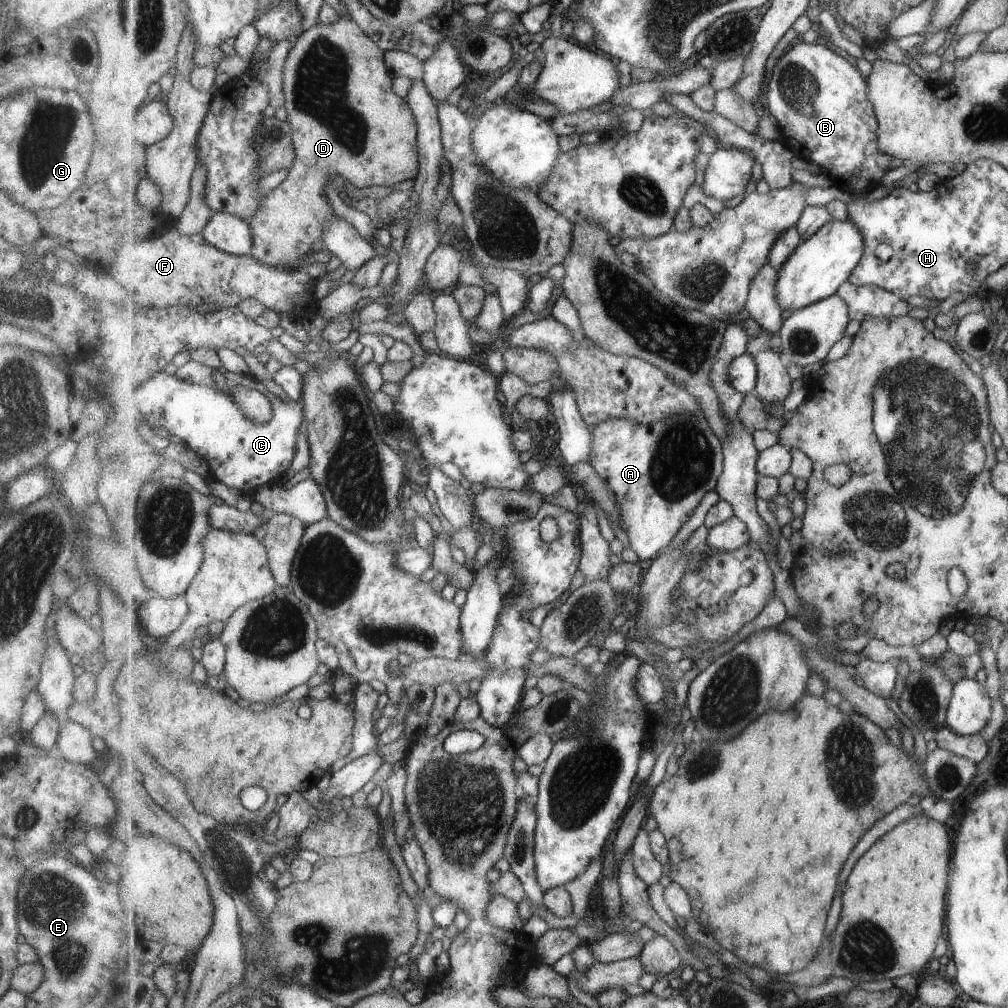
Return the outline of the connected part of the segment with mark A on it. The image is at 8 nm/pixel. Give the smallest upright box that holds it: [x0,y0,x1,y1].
[590,414,724,561]

